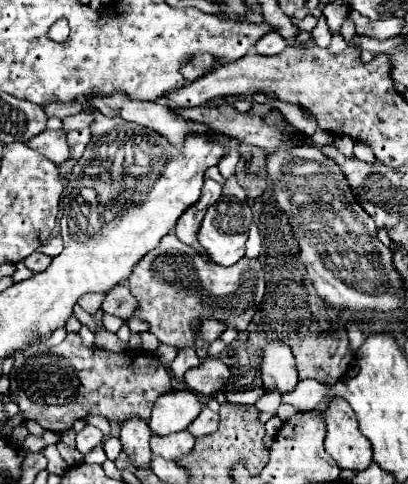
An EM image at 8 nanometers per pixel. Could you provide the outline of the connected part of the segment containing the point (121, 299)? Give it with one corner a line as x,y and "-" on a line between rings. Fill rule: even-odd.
116,285
114,289
110,289
110,293
106,293
106,299
102,301
104,313
112,313
122,319
128,319
134,313
134,309
136,309
136,301
126,285

